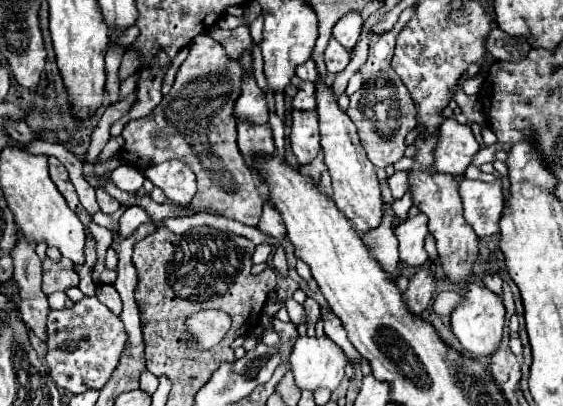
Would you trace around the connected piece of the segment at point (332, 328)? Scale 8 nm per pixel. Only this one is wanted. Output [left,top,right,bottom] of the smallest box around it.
[323,313,361,363]

